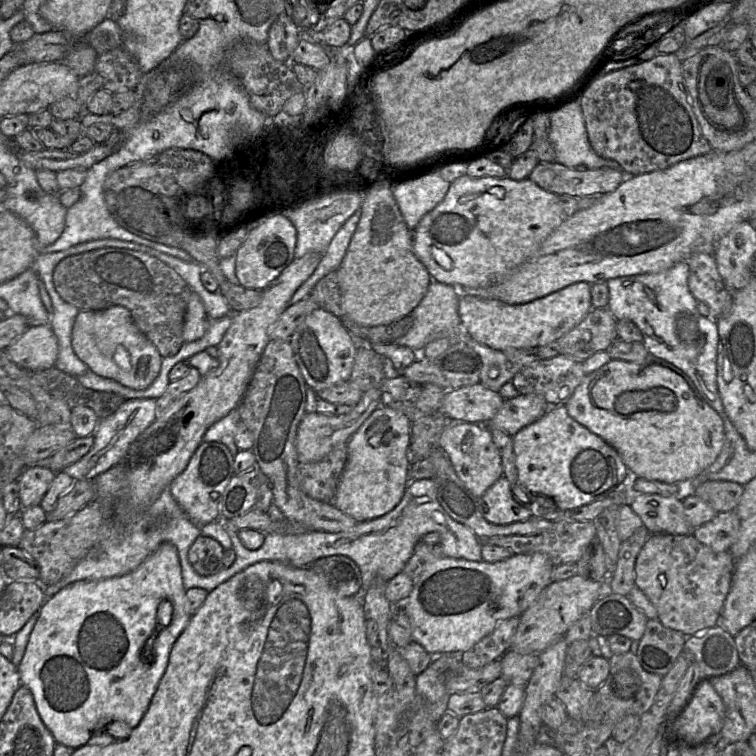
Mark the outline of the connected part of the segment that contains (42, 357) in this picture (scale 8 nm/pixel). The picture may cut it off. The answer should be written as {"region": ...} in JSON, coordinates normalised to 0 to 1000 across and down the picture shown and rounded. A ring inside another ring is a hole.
{"region":[[[41,429],[7,464],[24,484],[52,491],[73,484],[77,451],[66,429]]]}

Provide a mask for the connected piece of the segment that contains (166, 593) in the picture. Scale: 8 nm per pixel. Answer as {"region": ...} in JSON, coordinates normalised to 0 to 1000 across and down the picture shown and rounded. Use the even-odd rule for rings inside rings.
{"region":[[[216,717],[206,729],[177,755],[163,762],[138,767],[110,767],[98,770],[77,782],[56,800],[53,815],[40,839],[30,872],[24,881],[24,889],[28,905],[40,911],[50,944],[61,963],[70,972],[74,983],[95,991],[102,991],[112,985],[123,972],[135,972],[135,970],[139,966],[143,967],[144,963],[146,966],[161,963],[160,959],[148,960],[148,955],[161,954],[175,964],[185,956],[208,911],[210,901],[218,889],[229,852],[246,831],[254,816],[254,813],[249,811],[249,795],[245,783],[234,726],[229,720]],[[221,794],[225,795],[229,808],[221,807]]]}

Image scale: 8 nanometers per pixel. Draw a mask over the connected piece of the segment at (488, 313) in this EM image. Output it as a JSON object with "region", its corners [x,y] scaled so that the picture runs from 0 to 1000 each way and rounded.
{"region":[[[769,372],[693,402],[675,403],[611,386],[606,415],[611,434],[628,451],[651,462],[712,460],[734,452],[765,430],[783,410],[782,376]]]}

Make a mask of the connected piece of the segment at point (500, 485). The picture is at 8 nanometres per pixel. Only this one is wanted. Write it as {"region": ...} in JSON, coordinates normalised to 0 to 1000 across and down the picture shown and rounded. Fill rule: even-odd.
{"region":[[[663,630],[634,659],[639,684],[653,693],[675,693],[702,681],[702,676],[685,665],[668,630]]]}

